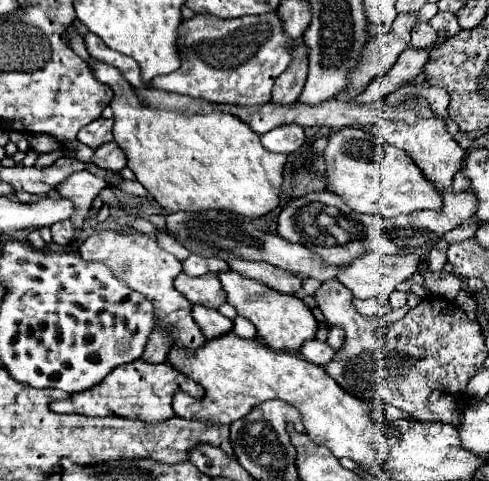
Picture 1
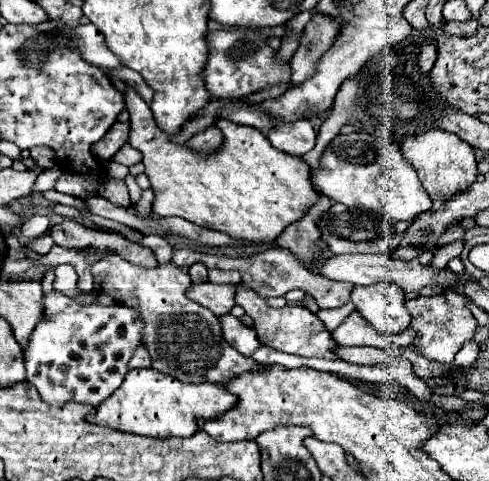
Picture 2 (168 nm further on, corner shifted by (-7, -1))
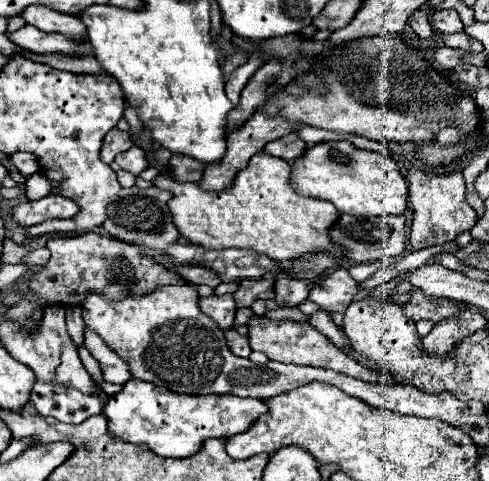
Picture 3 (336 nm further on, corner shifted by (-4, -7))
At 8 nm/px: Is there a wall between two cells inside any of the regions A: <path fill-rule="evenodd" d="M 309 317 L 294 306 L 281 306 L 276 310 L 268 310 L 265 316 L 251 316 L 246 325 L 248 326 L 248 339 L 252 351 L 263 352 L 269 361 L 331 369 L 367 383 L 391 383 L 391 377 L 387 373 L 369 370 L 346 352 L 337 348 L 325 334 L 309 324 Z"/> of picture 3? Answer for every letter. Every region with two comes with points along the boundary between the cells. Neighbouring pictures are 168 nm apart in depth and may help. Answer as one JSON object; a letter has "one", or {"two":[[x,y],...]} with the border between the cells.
{"A":{"two":[[264,317],[286,319],[307,322]]}}

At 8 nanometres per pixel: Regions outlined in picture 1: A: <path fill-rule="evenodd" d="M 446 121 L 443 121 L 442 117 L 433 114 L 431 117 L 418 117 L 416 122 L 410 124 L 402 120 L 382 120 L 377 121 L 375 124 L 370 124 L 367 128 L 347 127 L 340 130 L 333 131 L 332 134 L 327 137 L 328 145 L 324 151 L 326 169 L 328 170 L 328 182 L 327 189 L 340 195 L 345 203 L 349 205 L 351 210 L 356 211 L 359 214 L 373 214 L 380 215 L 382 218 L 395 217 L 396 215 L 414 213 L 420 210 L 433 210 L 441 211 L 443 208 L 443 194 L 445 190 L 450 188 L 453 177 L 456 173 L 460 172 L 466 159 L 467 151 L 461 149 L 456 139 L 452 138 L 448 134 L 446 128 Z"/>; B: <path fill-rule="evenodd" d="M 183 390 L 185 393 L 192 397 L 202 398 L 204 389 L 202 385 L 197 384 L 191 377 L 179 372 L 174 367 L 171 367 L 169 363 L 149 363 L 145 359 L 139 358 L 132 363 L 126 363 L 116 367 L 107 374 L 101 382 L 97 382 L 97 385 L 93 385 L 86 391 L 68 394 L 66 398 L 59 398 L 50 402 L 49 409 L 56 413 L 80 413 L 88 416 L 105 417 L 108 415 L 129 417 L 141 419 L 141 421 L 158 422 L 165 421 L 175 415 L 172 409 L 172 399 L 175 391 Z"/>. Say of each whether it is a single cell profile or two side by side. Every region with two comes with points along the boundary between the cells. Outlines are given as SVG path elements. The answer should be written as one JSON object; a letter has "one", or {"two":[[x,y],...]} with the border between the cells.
{"A":{"two":[[368,128],[390,144],[407,151],[416,166],[443,192]]},"B":"one"}

